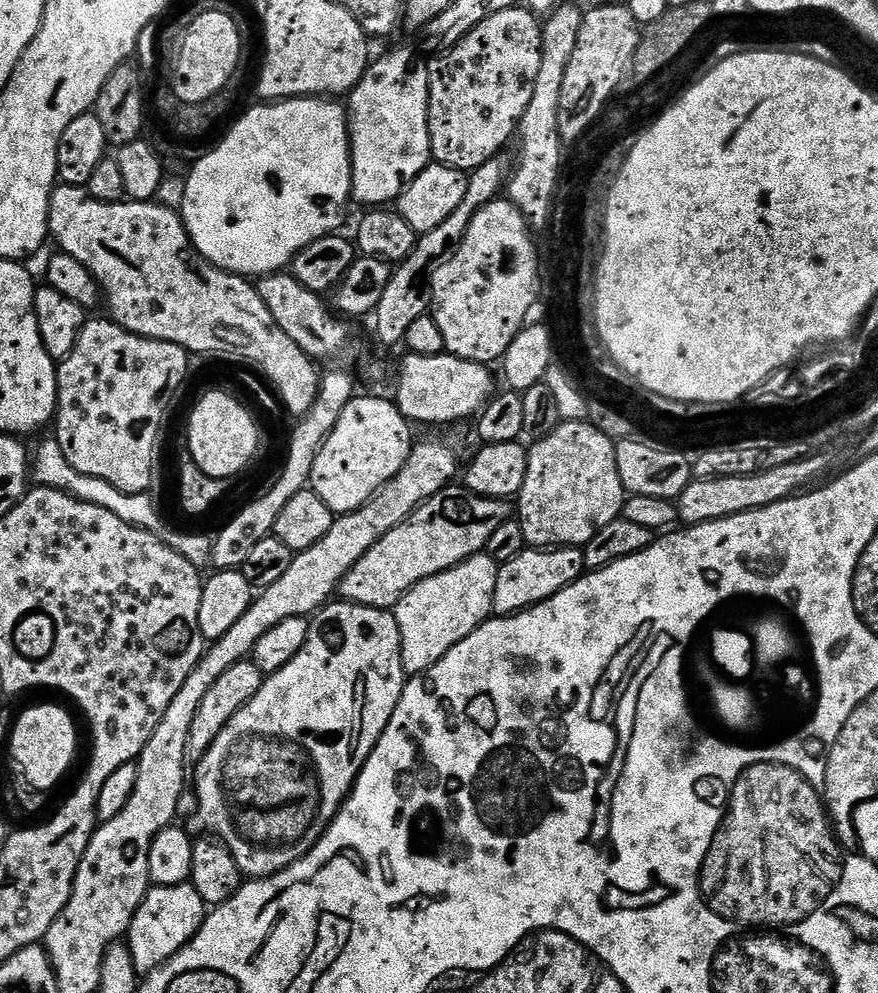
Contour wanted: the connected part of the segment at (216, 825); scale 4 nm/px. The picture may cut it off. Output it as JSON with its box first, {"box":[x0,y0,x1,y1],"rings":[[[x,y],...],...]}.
{"box":[194,602,406,878],"rings":[[[329,602],[311,617],[308,637],[302,650],[298,650],[298,654],[294,654],[294,658],[290,658],[286,666],[282,666],[265,679],[258,694],[254,694],[254,698],[250,698],[250,702],[246,702],[246,706],[242,706],[242,710],[238,710],[238,714],[234,714],[234,718],[226,722],[222,734],[214,738],[214,746],[206,750],[206,754],[194,768],[196,772],[196,820],[208,831],[205,833],[211,834],[228,847],[230,854],[234,854],[234,862],[238,862],[240,871],[245,877],[259,878],[278,874],[294,862],[301,860],[319,842],[322,834],[332,824],[332,819],[339,814],[341,806],[352,792],[356,779],[360,777],[362,766],[370,758],[378,738],[382,738],[398,706],[398,698],[402,694],[405,683],[406,673],[400,657],[398,622],[389,609],[371,608],[347,602]]]}

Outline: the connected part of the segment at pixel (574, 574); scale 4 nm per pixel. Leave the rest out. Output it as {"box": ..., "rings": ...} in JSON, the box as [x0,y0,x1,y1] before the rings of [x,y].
{"box":[492,547,585,616],"rings":[[[525,547],[510,562],[500,565],[498,578],[494,582],[492,611],[496,616],[515,616],[535,604],[549,600],[566,586],[585,575],[584,554],[580,548],[533,548]]]}

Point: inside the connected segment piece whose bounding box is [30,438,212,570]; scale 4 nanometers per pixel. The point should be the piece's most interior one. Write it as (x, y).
(49, 468)

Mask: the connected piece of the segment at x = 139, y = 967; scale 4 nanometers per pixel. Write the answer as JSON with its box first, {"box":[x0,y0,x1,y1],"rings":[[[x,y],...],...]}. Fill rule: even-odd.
{"box":[126,882,206,974],"rings":[[[190,882],[178,886],[149,887],[142,906],[138,906],[138,914],[134,914],[132,924],[128,927],[126,937],[136,971],[147,974],[161,968],[171,956],[178,954],[178,950],[196,937],[204,925],[205,915],[206,906]]]}

